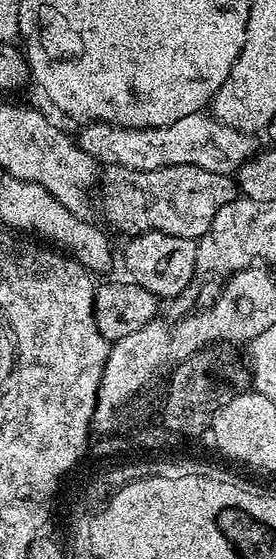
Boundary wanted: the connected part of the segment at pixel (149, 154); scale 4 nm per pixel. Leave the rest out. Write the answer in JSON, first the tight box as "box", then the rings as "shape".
{"box":[75,113,258,175],"shape":[[[212,113],[188,114],[183,120],[166,126],[127,128],[112,126],[110,122],[86,122],[75,134],[75,141],[98,163],[123,166],[132,170],[158,170],[164,166],[191,164],[195,168],[207,168],[207,172],[236,175],[241,165],[258,153],[254,135],[239,128],[224,126]]]}

